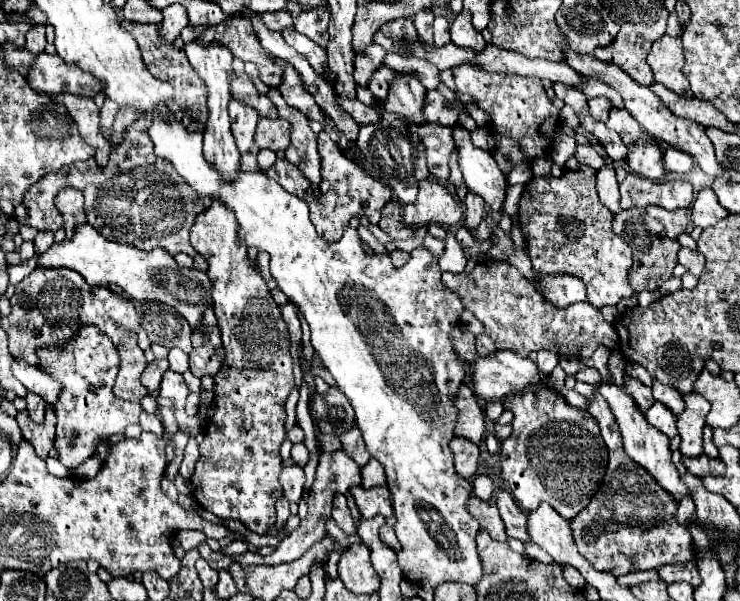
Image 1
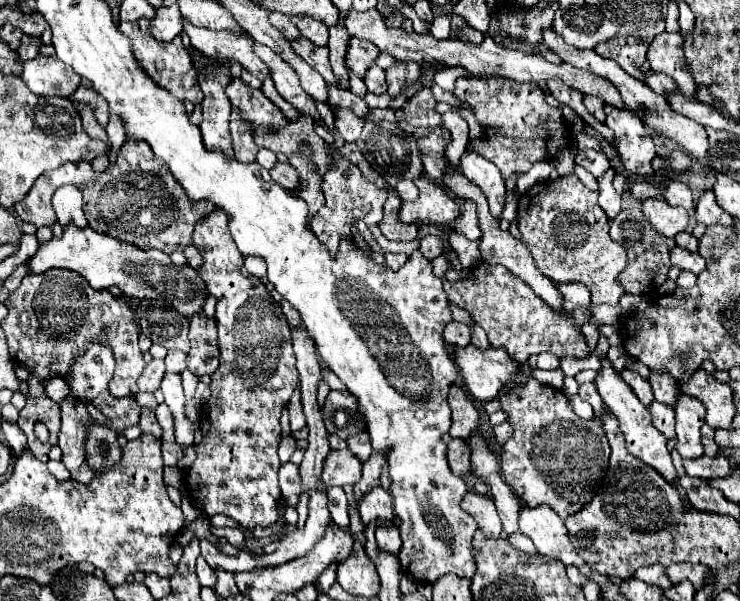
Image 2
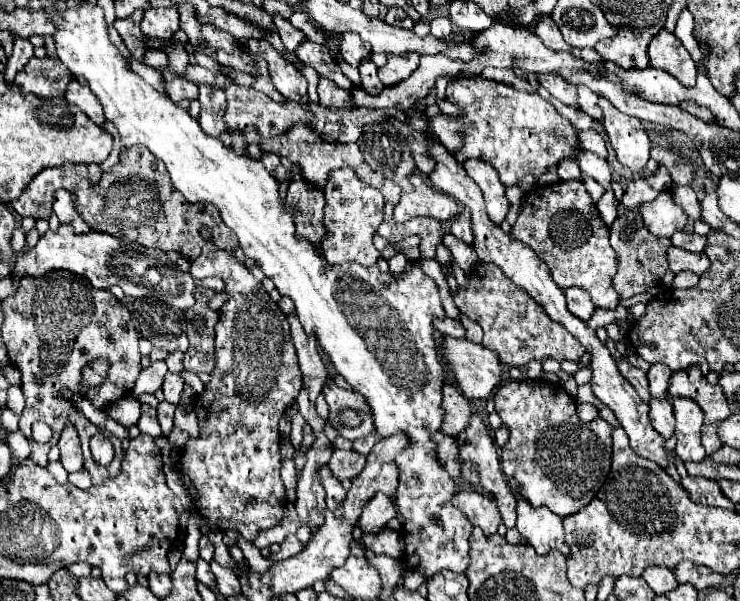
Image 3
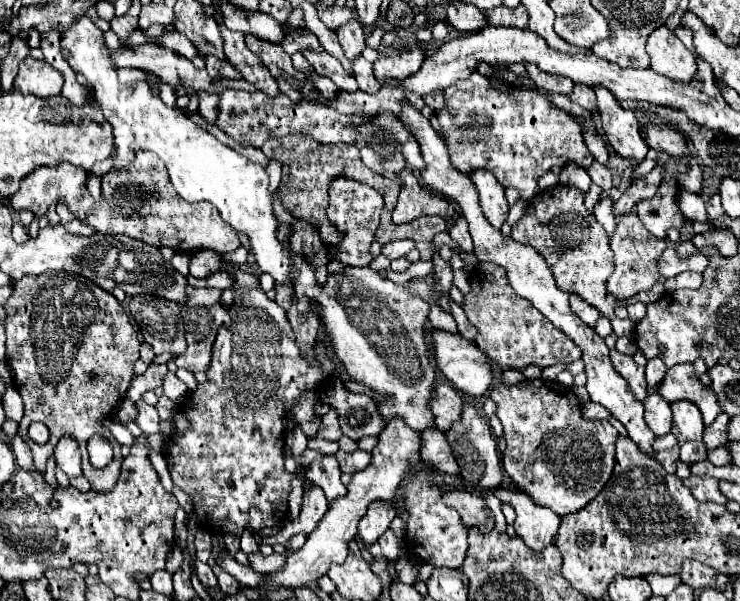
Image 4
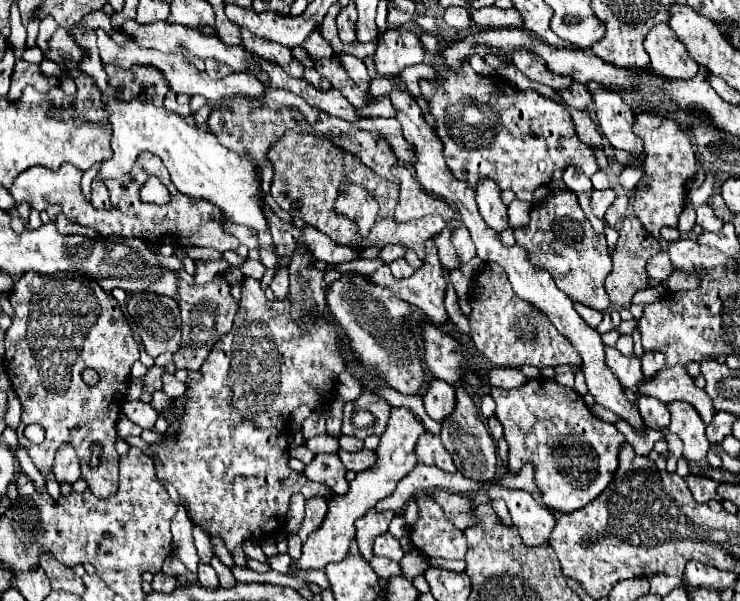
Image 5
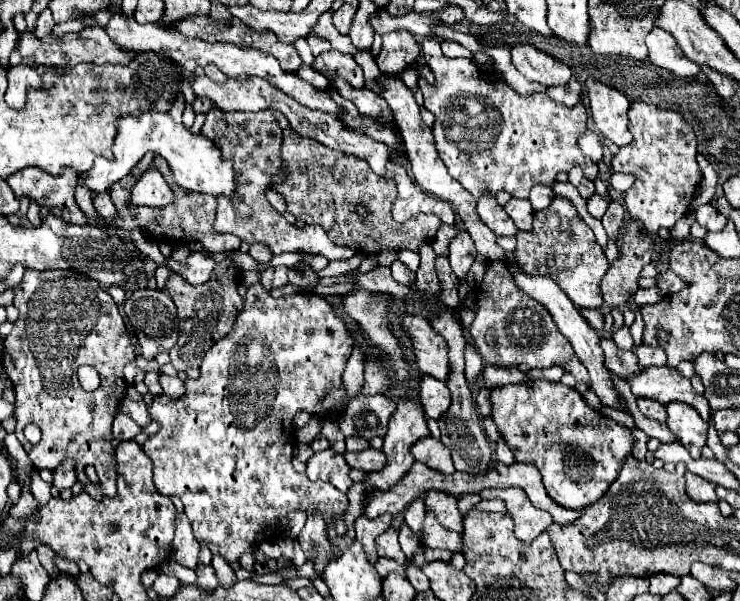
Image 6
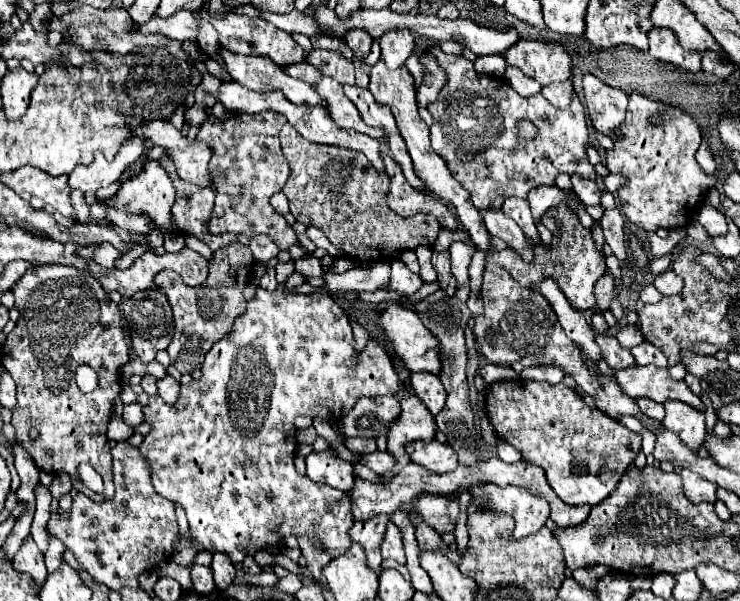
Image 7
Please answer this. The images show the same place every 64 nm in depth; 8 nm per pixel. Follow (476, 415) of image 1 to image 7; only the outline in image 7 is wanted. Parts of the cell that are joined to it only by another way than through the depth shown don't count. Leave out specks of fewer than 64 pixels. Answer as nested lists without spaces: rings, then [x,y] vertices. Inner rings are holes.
[[[418,372],[418,374],[410,376],[410,382],[412,382],[416,396],[426,404],[430,414],[436,416],[446,404],[446,390],[444,390],[440,378],[430,372]]]

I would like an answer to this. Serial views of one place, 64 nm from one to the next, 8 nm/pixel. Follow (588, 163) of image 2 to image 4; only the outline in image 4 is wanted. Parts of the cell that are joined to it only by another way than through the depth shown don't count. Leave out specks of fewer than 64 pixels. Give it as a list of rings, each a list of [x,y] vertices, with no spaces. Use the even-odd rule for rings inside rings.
[[[594,160],[592,166],[586,168],[586,172],[592,178],[592,182],[596,182],[600,188],[604,188],[604,190],[610,190],[612,188],[612,174],[610,174],[610,170],[606,166],[602,166],[602,164],[598,164]]]

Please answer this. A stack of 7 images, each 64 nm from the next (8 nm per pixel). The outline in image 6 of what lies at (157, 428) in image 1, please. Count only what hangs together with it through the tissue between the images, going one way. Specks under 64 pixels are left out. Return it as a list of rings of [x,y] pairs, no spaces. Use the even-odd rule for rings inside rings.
[[[126,398],[126,400],[122,402],[122,406],[120,406],[120,412],[126,414],[126,416],[130,416],[130,418],[132,418],[138,426],[142,426],[142,428],[152,422],[152,418],[150,418],[150,414],[148,414],[148,406],[146,406],[144,402],[134,402],[134,400]]]

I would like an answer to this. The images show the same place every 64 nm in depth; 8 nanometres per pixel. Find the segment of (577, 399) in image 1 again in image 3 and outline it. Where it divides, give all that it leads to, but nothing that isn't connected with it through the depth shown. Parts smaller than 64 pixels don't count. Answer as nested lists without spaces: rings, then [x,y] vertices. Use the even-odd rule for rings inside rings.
[[[576,402],[576,412],[578,412],[578,416],[580,416],[582,422],[592,422],[594,418],[598,418],[598,410],[592,404]]]

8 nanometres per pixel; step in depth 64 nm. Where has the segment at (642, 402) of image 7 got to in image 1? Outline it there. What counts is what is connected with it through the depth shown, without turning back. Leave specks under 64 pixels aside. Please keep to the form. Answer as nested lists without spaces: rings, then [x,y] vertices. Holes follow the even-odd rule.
[[[654,404],[648,412],[646,412],[646,420],[658,428],[660,432],[664,432],[668,438],[674,438],[678,432],[676,432],[676,416],[664,406],[664,404]]]

